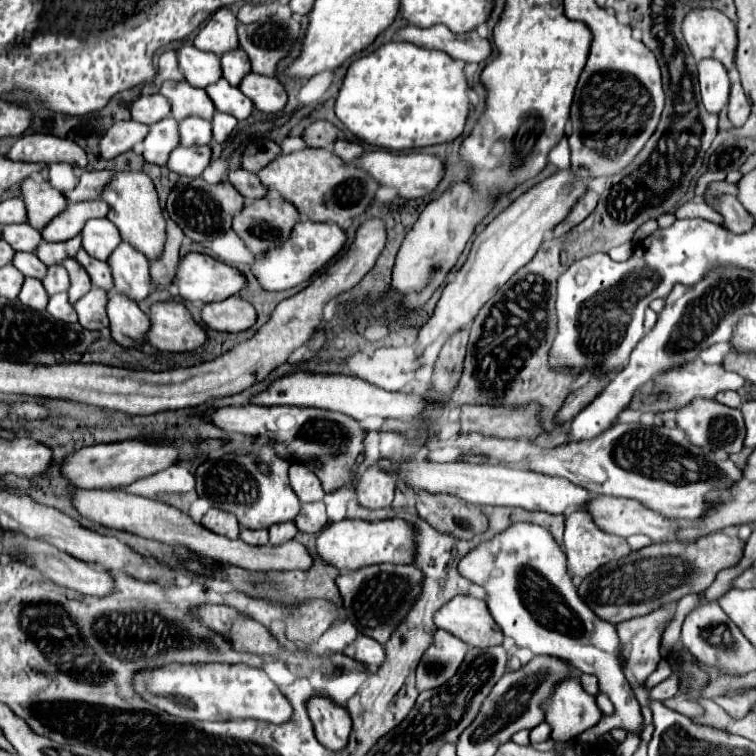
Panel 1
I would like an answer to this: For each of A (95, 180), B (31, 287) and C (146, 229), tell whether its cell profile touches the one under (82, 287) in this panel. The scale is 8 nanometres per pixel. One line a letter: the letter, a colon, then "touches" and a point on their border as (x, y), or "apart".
A: apart
B: apart
C: apart

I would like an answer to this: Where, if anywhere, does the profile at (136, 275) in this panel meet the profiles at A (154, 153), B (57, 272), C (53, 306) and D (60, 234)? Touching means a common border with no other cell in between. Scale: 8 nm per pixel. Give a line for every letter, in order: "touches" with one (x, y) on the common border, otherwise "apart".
A: apart
B: apart
C: apart
D: apart

